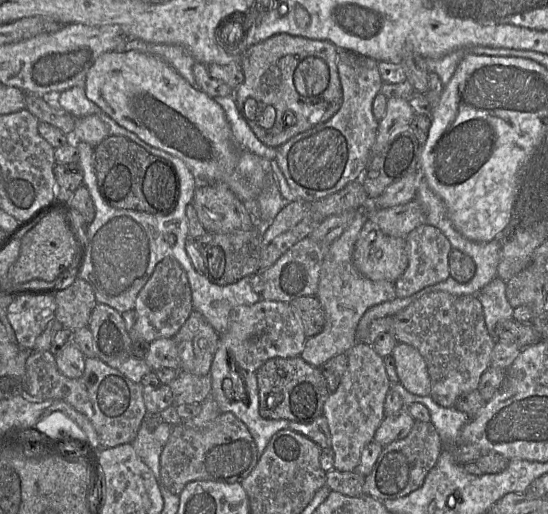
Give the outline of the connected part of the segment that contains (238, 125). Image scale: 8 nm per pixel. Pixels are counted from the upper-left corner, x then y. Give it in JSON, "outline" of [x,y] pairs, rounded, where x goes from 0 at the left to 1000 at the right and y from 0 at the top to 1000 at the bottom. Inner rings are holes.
{"outline":[[[427,185],[391,193],[407,210],[427,268],[462,300],[491,313],[502,311],[505,288],[485,284],[467,267],[436,218]]]}

